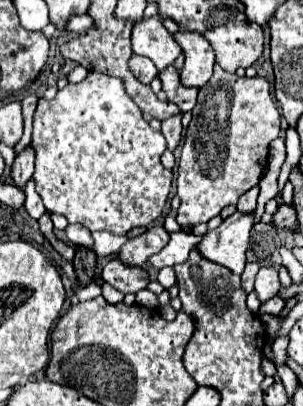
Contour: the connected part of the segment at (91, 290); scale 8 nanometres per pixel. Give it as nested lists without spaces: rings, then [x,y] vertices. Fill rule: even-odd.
[[[90,282],[84,288],[76,286],[76,296],[78,296],[78,300],[94,300],[100,296],[100,286],[96,282]]]

